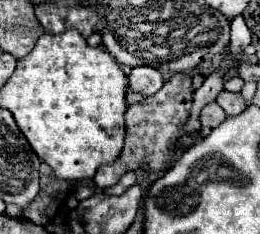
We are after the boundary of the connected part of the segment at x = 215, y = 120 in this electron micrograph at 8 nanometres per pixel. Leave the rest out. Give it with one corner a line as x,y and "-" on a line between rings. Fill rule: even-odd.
212,102
202,109
199,118
202,126
214,128
216,124
222,124
226,120
226,112
216,102

